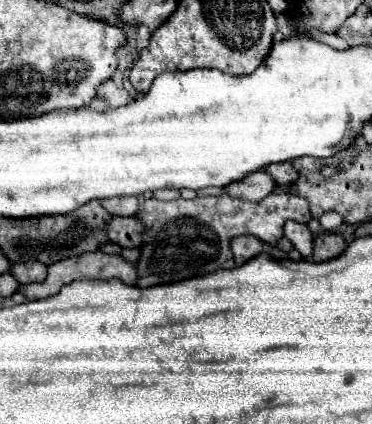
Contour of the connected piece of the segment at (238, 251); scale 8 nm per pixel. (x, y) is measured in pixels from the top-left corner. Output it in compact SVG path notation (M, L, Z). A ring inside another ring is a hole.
M239 236L239 238L233 238L231 240L231 250L233 250L233 256L235 256L235 262L237 266L243 266L247 260L251 260L253 256L257 254L269 254L273 258L285 258L285 252L281 252L277 246L271 246L255 236Z

